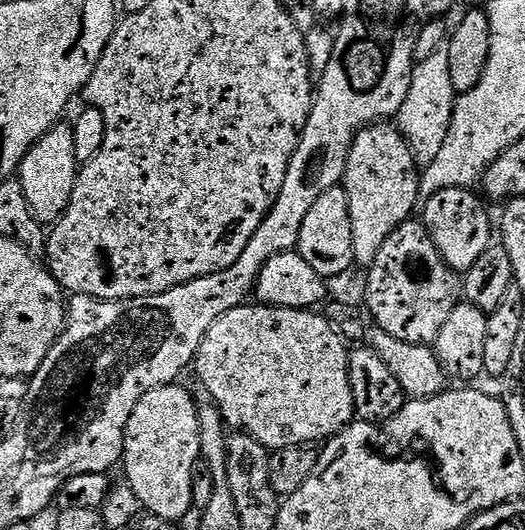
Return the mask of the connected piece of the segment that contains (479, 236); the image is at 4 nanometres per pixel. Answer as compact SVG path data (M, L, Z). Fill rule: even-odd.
M468 187L443 189L423 203L425 232L431 237L435 249L439 249L446 265L458 273L469 271L495 239L494 224L493 227L489 224L489 211L481 204L482 196L475 192Z

